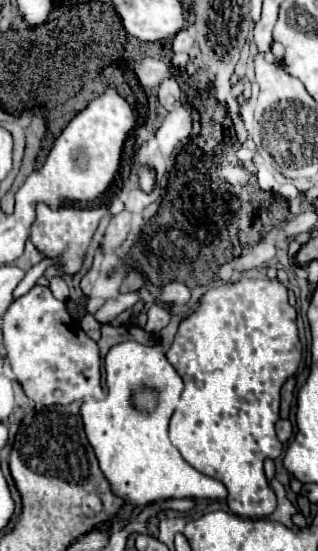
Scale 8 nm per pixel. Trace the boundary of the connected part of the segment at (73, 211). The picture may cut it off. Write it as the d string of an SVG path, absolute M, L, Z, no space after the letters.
M46 203L36 205L36 221L32 223L30 239L44 255L60 257L60 265L64 273L72 275L82 265L82 255L90 245L90 239L98 227L98 221L106 215L106 207L90 207L90 209L76 209L76 207L58 207L52 209Z

